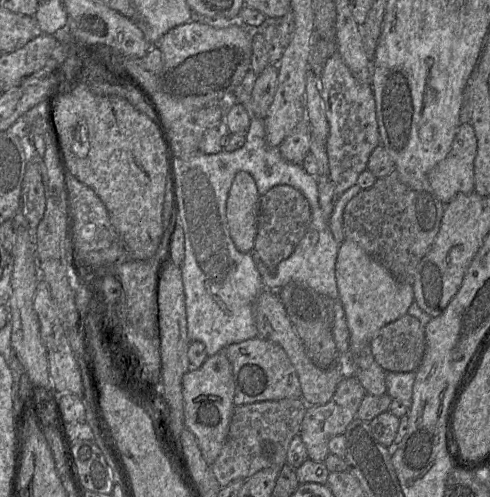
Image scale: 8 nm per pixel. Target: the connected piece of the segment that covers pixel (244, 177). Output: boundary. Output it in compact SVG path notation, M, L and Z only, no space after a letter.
M239 171L226 201L226 218L230 237L243 253L252 253L257 236L260 194L250 173Z

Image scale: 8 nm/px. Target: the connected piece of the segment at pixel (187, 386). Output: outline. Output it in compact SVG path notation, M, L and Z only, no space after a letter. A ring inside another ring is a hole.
M224 349L209 356L197 369L191 369L182 377L185 427L195 436L202 456L211 466L226 441L234 410L235 384L233 370Z

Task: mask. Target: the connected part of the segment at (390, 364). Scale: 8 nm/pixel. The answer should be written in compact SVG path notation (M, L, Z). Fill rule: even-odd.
M406 313L382 327L370 346L376 362L385 371L416 372L426 348L425 327Z

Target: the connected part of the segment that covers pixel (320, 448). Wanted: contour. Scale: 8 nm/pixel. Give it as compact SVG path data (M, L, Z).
M345 375L338 384L333 397L324 405L308 406L301 423L299 435L306 446L308 458L315 462L324 462L328 456L329 440L343 435L347 426L357 417L361 401L367 394L365 388L354 375Z

